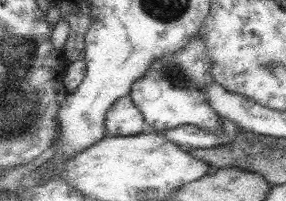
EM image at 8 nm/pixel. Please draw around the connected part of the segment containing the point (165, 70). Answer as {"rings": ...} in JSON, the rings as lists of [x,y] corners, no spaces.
{"rings":[[[198,35],[184,49],[154,61],[146,75],[134,81],[128,97],[144,117],[144,133],[164,133],[176,127],[200,127],[204,131],[210,131],[210,135],[220,135],[222,121],[206,103],[202,93],[208,83],[214,83],[210,75],[210,59],[204,41]]]}

